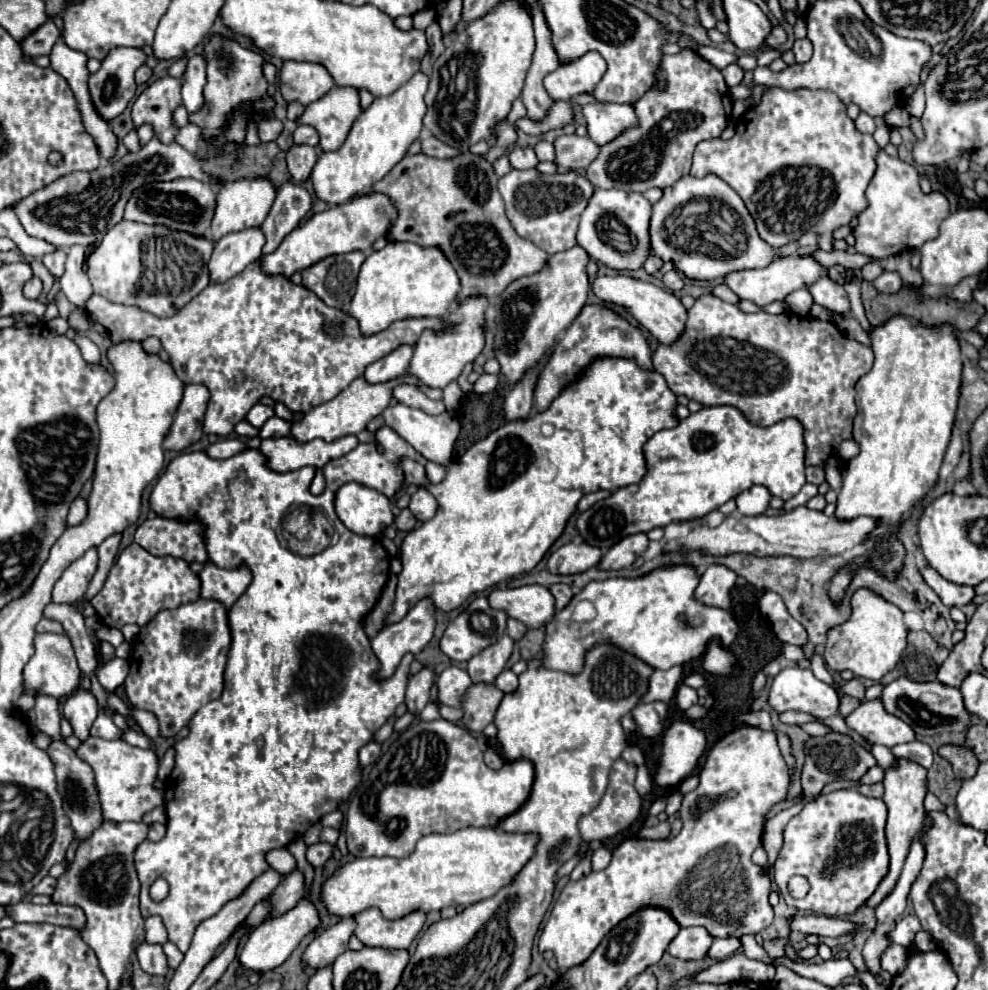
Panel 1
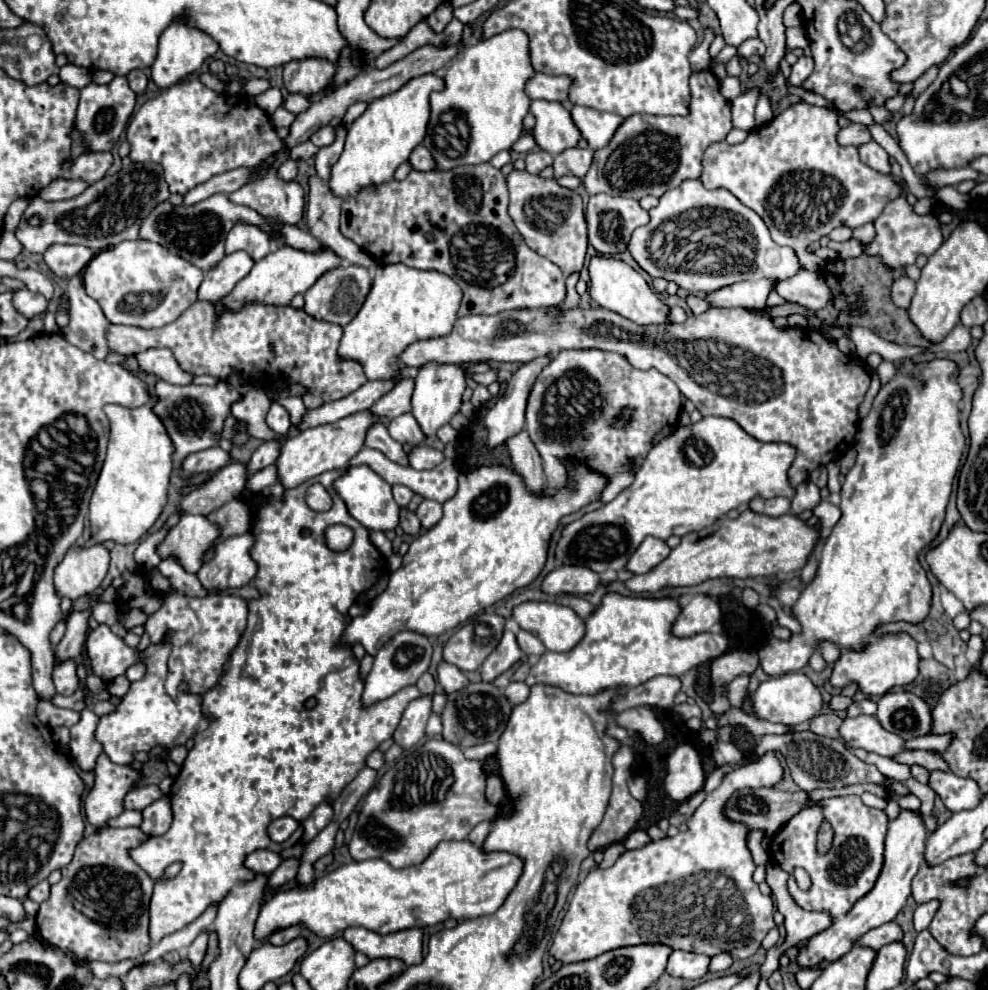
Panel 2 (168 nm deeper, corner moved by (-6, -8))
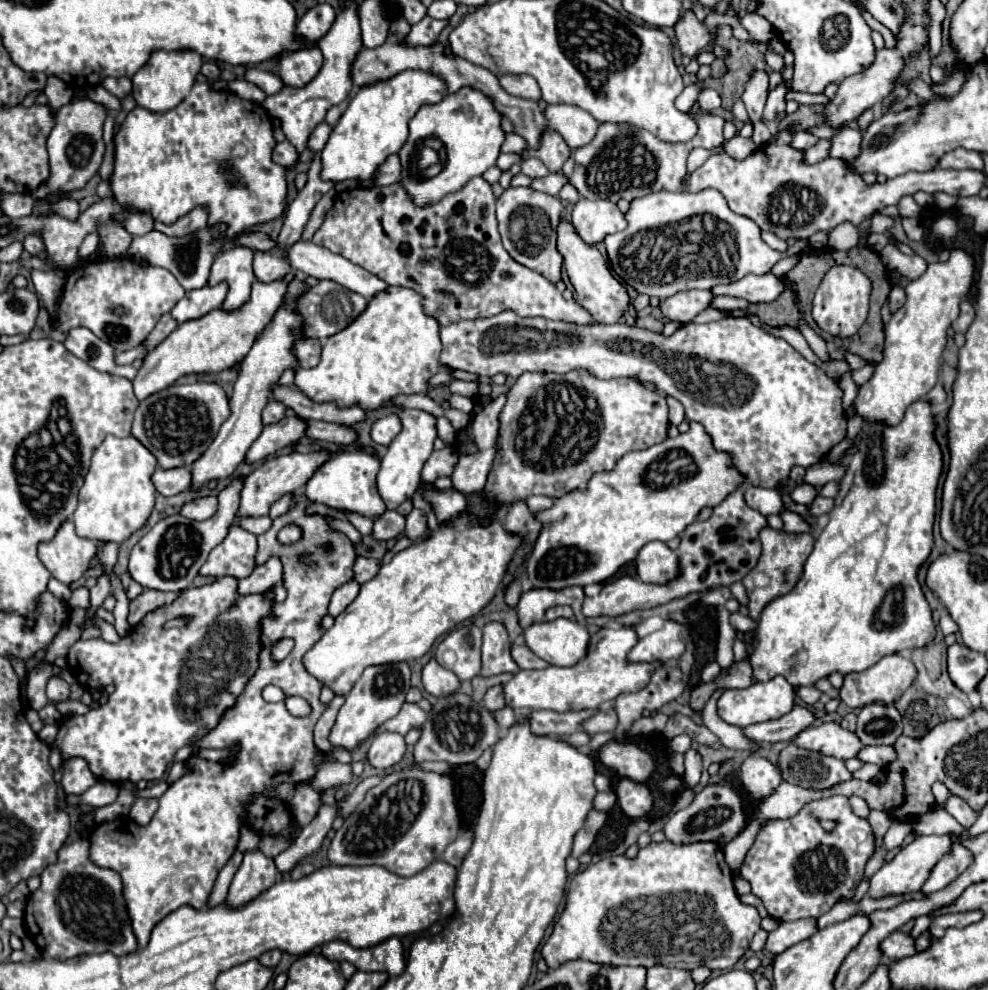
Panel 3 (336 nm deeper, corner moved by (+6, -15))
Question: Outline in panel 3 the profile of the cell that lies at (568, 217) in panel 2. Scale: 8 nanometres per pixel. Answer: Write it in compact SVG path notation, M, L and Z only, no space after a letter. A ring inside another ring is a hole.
M509 187L497 199L497 221L505 251L517 263L525 265L531 271L541 273L551 283L557 283L561 279L563 257L557 253L555 247L557 223L561 217L563 217L561 199L547 193L531 191L531 187Z

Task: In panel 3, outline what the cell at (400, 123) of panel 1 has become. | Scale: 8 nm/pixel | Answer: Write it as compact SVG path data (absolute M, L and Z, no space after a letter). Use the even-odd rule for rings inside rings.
M401 71L389 79L361 87L349 101L347 111L333 127L333 133L321 151L323 179L335 183L345 179L371 179L383 159L391 153L399 153L399 147L407 141L409 119L413 119L423 105L439 103L445 91L445 81L429 71Z

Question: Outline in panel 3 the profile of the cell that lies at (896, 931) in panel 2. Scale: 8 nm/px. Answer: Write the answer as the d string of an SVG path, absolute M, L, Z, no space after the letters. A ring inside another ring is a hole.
M895 931L881 943L881 951L885 959L899 959L899 955L913 955L917 949L911 933Z

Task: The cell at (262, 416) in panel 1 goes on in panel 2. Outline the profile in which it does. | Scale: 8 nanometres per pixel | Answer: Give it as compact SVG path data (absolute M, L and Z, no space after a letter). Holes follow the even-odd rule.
M277 402L271 404L271 410L267 412L267 426L275 434L281 434L281 436L287 434L287 430L289 430L289 414L281 404L277 404Z

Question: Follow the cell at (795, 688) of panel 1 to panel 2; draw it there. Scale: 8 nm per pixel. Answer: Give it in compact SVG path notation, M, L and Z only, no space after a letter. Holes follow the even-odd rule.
M789 672L779 678L769 678L767 682L763 682L757 688L755 696L751 696L751 704L753 704L755 714L761 720L781 722L781 724L789 724L789 726L795 726L795 724L815 718L825 706L821 690L803 672Z

